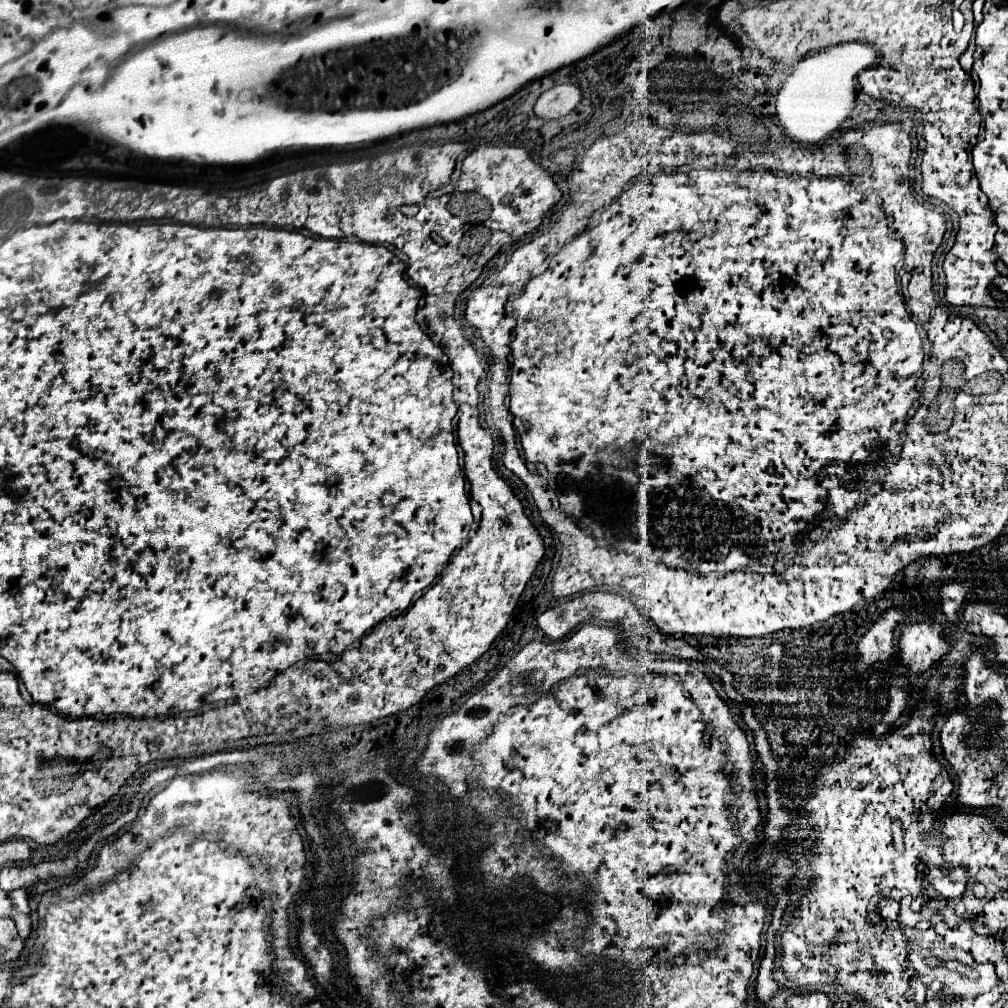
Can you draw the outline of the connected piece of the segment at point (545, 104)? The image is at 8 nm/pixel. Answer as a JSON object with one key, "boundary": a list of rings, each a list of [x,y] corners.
{"boundary":[[[575,83],[553,85],[535,103],[535,115],[541,119],[561,119],[581,103],[583,91]]]}

